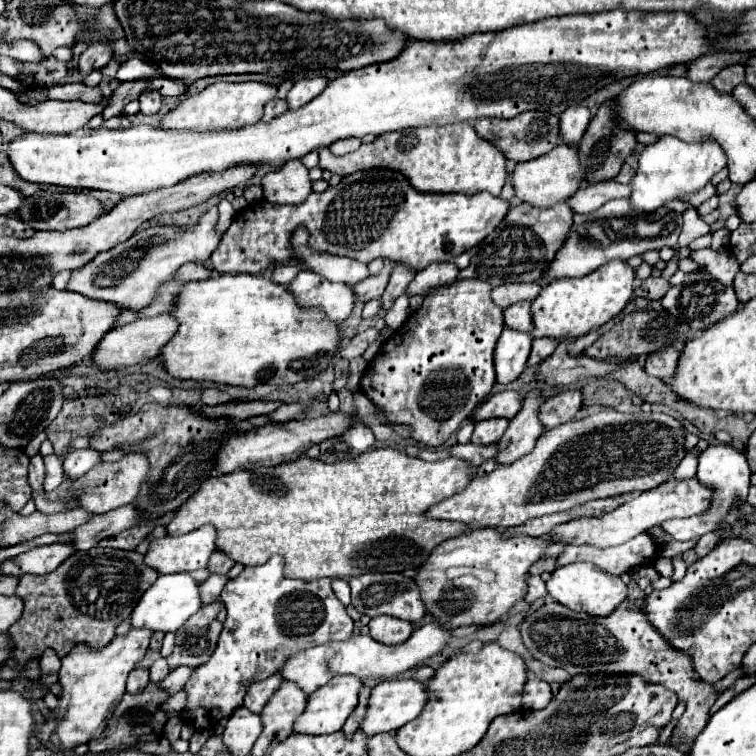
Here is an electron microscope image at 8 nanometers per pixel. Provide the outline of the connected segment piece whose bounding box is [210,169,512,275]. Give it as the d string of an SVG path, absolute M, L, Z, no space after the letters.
M366 169L356 171L352 175L346 175L338 185L328 187L322 193L312 193L304 203L300 205L278 205L260 201L256 205L250 205L242 213L238 213L224 233L224 239L220 241L220 247L212 253L210 261L218 273L262 273L270 275L278 263L290 263L296 259L296 251L292 245L292 233L298 227L308 229L308 249L330 253L330 255L344 255L358 259L362 263L368 263L376 257L388 257L392 261L408 263L408 267L420 271L428 263L434 261L454 261L456 255L476 247L484 237L488 237L500 221L510 211L512 203L494 197L488 191L480 191L474 195L464 193L422 193L414 189L408 179L394 169Z

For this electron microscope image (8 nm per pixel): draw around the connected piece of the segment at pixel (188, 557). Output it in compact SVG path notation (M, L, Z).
M202 525L186 535L166 535L162 539L154 539L144 561L148 561L150 567L156 567L160 573L196 571L208 565L214 551L216 527Z

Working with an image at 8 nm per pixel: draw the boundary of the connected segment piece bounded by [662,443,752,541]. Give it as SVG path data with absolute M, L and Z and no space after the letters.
M708 445L702 455L700 455L700 463L698 463L698 481L706 487L712 489L712 503L708 507L708 511L694 515L694 517L686 517L686 519L670 519L668 523L662 525L664 531L672 533L672 537L676 541L690 541L690 539L700 539L706 533L714 533L718 529L722 529L724 525L736 525L742 521L742 511L738 503L744 503L748 497L748 489L750 489L750 467L748 461L744 457L744 453L736 451L730 445Z

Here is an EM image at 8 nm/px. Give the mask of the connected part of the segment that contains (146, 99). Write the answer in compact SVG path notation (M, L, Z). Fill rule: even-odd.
M148 87L148 89L138 97L138 101L140 101L140 111L142 111L144 115L154 115L154 113L158 113L158 109L160 109L160 93L158 93L156 89L152 89L152 87Z

